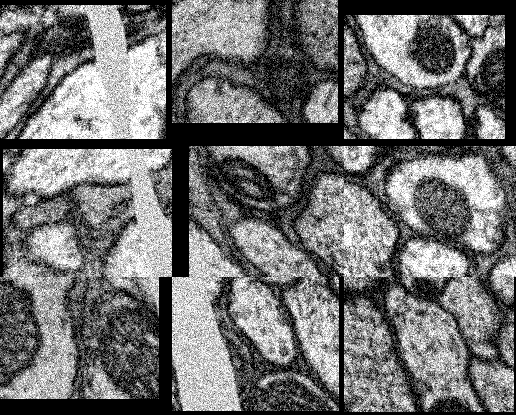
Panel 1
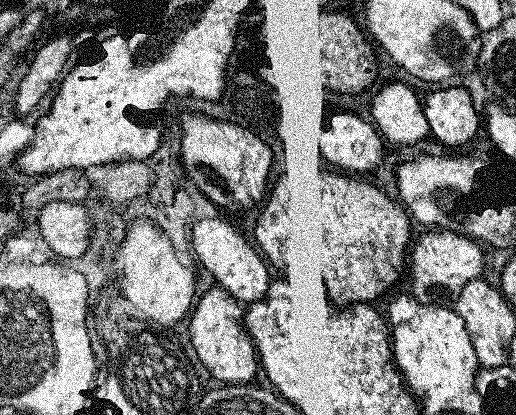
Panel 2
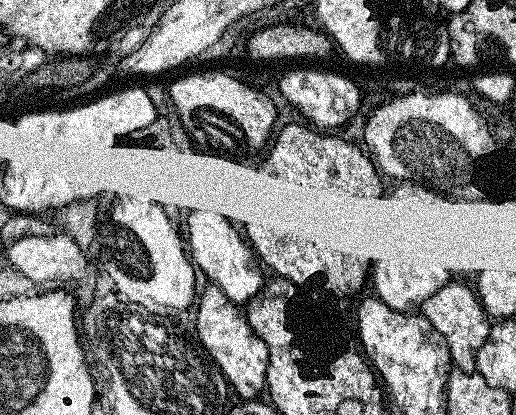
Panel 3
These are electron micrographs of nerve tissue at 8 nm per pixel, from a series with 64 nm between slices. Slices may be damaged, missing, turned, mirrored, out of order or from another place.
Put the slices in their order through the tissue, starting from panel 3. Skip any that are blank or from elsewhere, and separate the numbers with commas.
3, 1, 2

